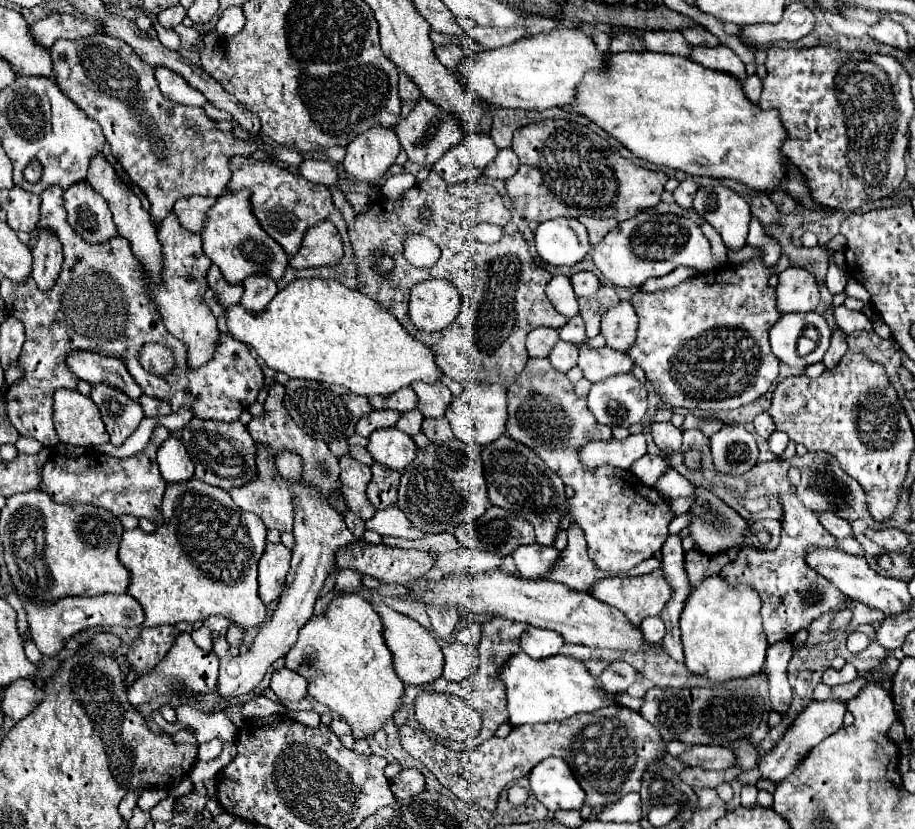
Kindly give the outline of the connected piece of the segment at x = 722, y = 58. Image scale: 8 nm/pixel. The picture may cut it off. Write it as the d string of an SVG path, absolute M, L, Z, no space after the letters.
M694 46L692 48L692 60L700 62L702 66L706 66L710 70L732 74L740 82L744 82L744 78L746 78L744 62L740 62L740 58L726 46L716 46L716 48Z

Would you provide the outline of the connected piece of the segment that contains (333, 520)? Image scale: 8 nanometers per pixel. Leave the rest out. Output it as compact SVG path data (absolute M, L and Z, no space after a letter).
M296 484L294 486L294 494L296 494L296 518L294 518L294 550L292 550L292 566L286 578L286 588L280 596L280 602L274 610L274 616L270 622L266 622L262 626L262 630L258 632L258 636L254 638L254 642L250 644L250 648L246 650L246 654L238 654L231 656L228 652L229 644L224 645L224 637L219 637L213 642L212 651L220 658L220 676L218 676L218 686L216 692L222 698L222 704L228 706L228 696L242 696L252 692L264 678L266 670L272 666L274 660L282 658L296 642L298 638L298 630L310 620L312 612L314 612L314 604L316 598L320 594L320 588L324 586L324 580L328 578L330 570L334 568L334 554L340 546L344 544L352 544L356 540L364 540L368 544L382 544L382 536L378 532L364 532L362 538L354 538L354 534L346 528L344 518L326 504L324 496L320 494L318 488L310 488L310 486L302 486Z

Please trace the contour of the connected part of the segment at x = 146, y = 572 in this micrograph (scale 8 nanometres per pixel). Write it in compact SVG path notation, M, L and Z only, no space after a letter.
M196 478L168 484L162 500L162 516L164 524L154 534L146 534L140 528L126 530L118 552L118 560L130 572L126 592L142 606L144 626L178 622L196 624L212 614L228 618L244 632L262 624L266 620L266 606L258 598L258 560L264 552L264 522L256 514L238 510L226 490Z

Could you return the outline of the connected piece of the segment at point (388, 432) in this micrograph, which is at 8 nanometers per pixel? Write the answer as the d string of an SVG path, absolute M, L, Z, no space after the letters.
M384 428L370 436L368 450L378 464L384 464L392 470L404 470L416 458L418 446L402 430Z

